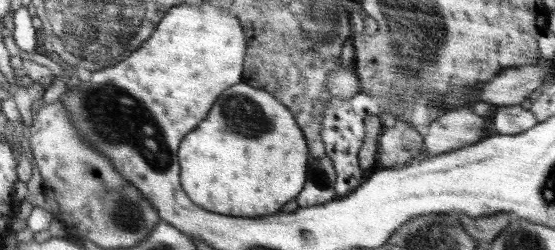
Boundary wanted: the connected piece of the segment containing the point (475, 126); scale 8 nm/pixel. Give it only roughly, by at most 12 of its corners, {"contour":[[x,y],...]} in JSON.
{"contour":[[471,108],[447,110],[424,129],[439,155],[476,143],[484,126]]}

